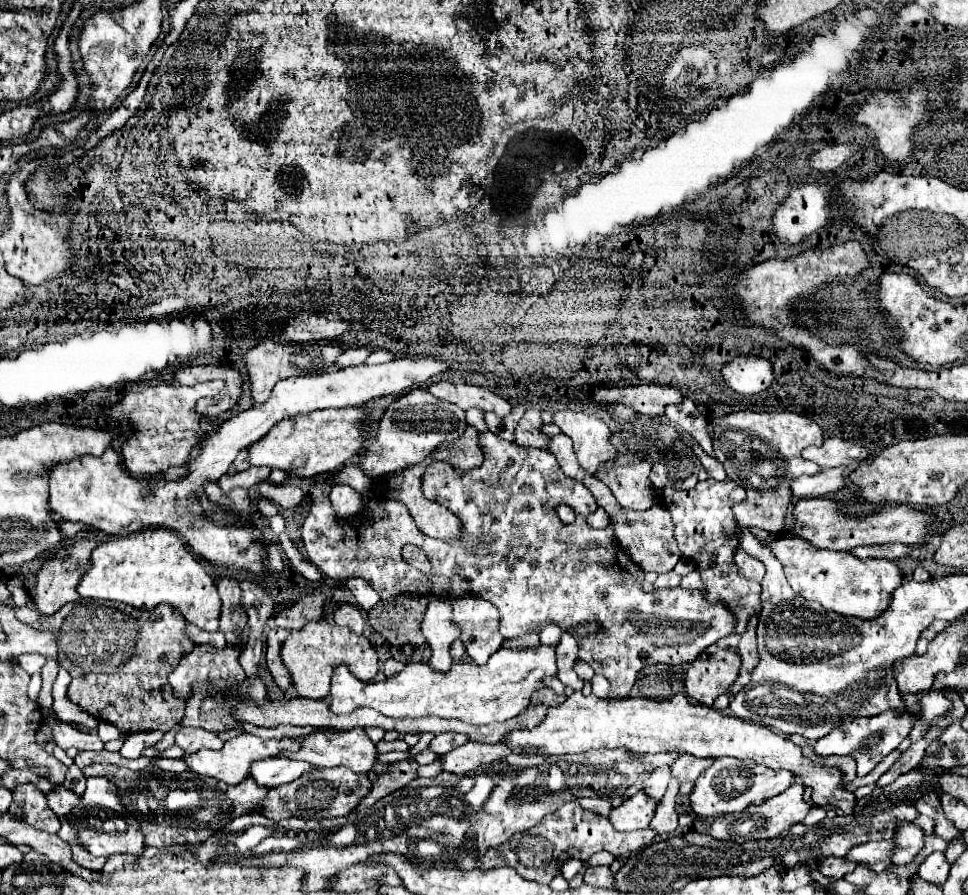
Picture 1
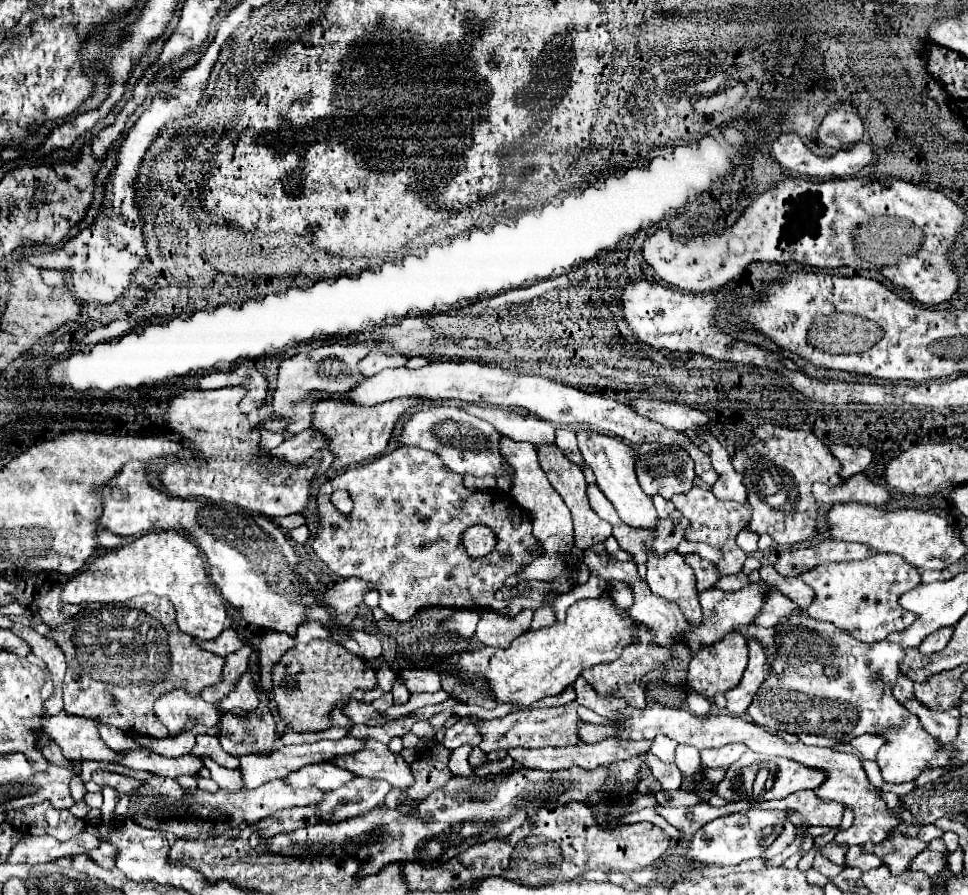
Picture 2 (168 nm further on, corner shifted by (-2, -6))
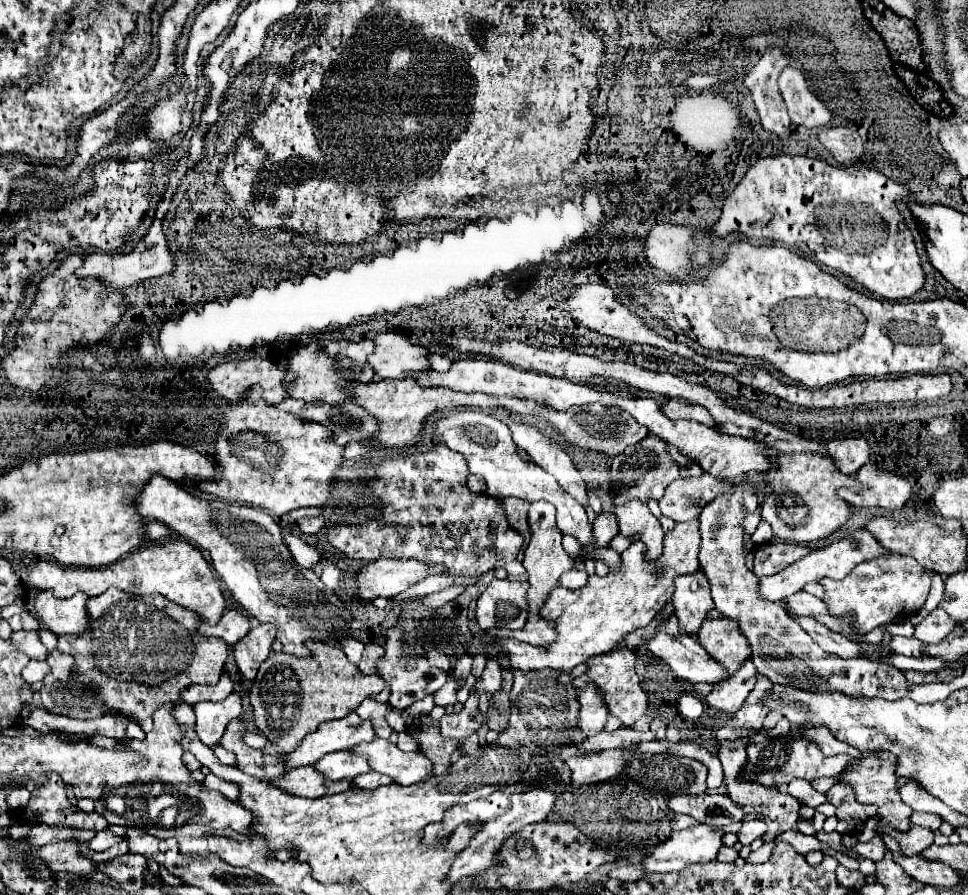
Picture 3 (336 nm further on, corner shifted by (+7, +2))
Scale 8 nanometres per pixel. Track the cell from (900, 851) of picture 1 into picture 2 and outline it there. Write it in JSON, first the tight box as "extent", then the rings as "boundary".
{"extent":[910,839,948,877],"boundary":[[[934,839],[928,849],[924,849],[920,855],[916,855],[910,863],[912,871],[926,871],[930,877],[938,875],[940,871],[948,869],[948,859],[946,859],[946,845],[942,839]]]}

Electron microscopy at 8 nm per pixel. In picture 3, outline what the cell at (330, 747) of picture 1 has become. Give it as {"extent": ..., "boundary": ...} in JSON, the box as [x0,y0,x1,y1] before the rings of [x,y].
{"extent":[349,737,433,785],"boundary":[[[379,737],[371,743],[361,743],[359,747],[353,747],[349,751],[355,755],[363,755],[369,761],[371,769],[391,777],[401,785],[423,781],[431,775],[433,769],[433,763],[427,757],[423,757],[419,751],[405,753],[397,749],[397,745],[393,745],[391,741]]]}

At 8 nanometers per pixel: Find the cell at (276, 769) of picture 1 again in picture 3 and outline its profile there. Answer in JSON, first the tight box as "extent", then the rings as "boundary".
{"extent":[313,751,371,781],"boundary":[[[337,751],[337,753],[325,755],[313,767],[331,781],[335,781],[335,779],[353,779],[357,775],[363,775],[363,773],[371,771],[369,763],[363,757],[351,755],[349,751]]]}

